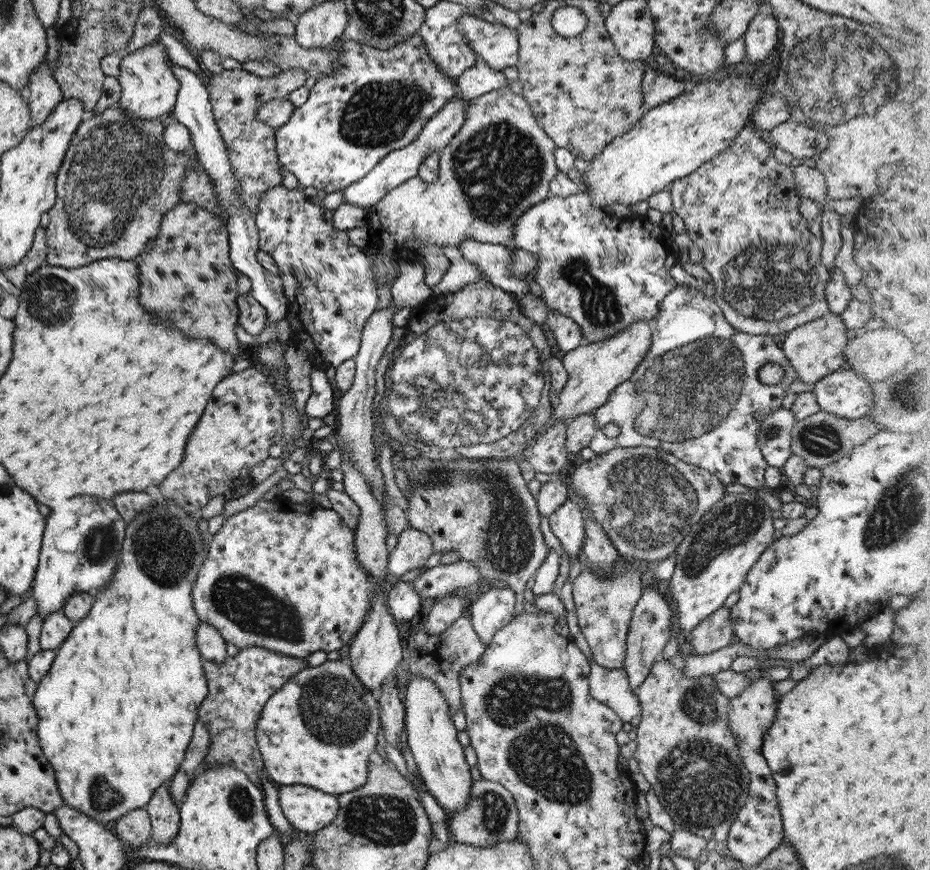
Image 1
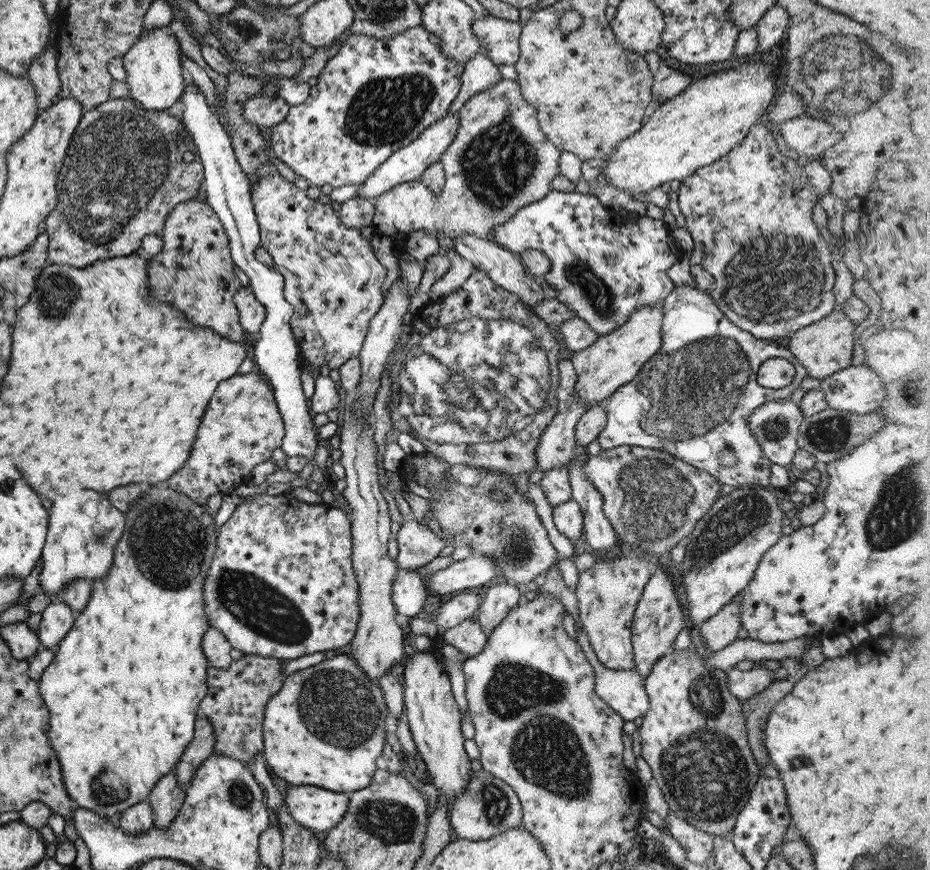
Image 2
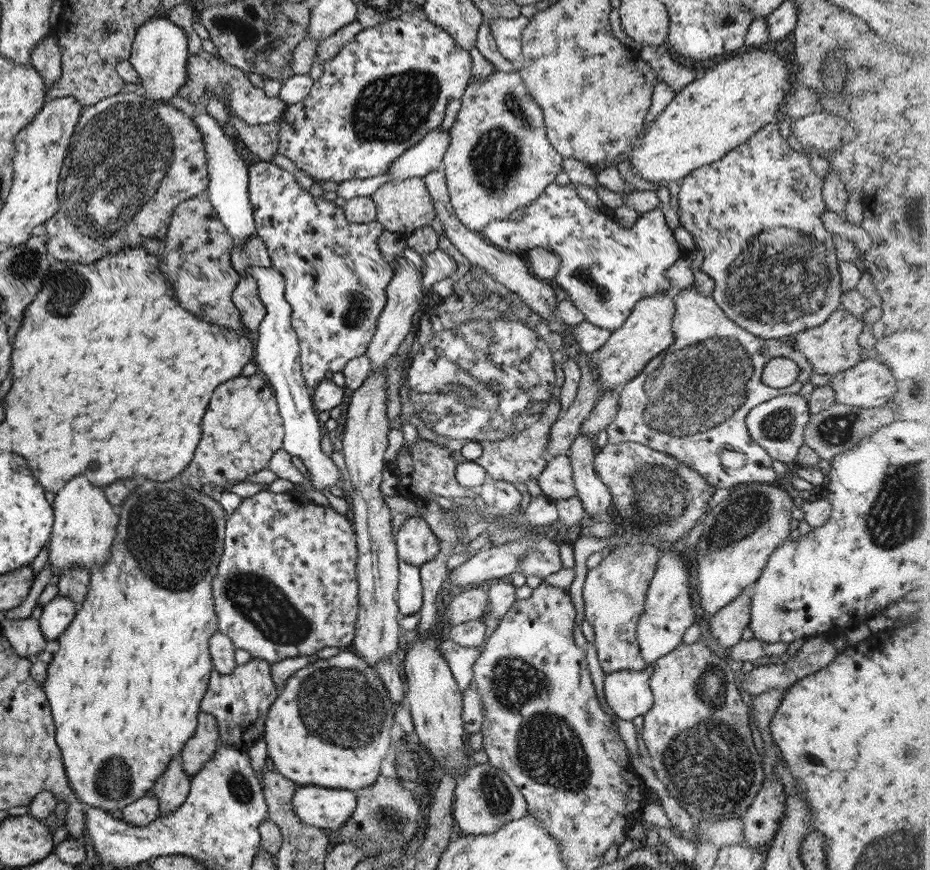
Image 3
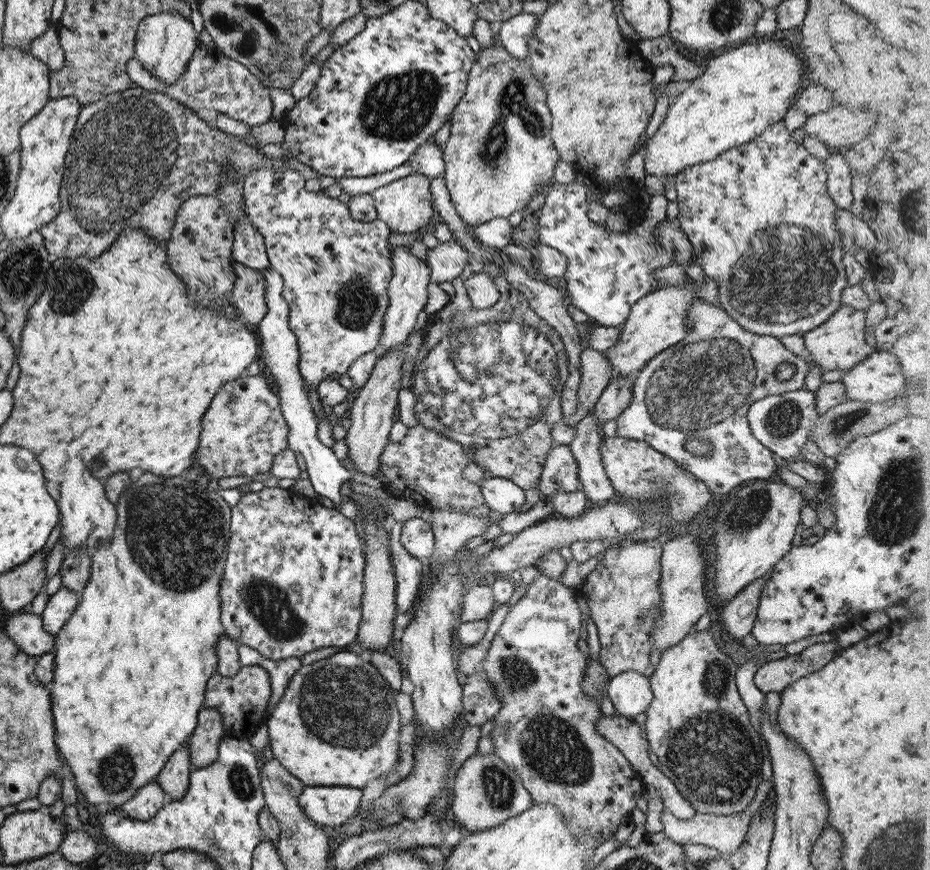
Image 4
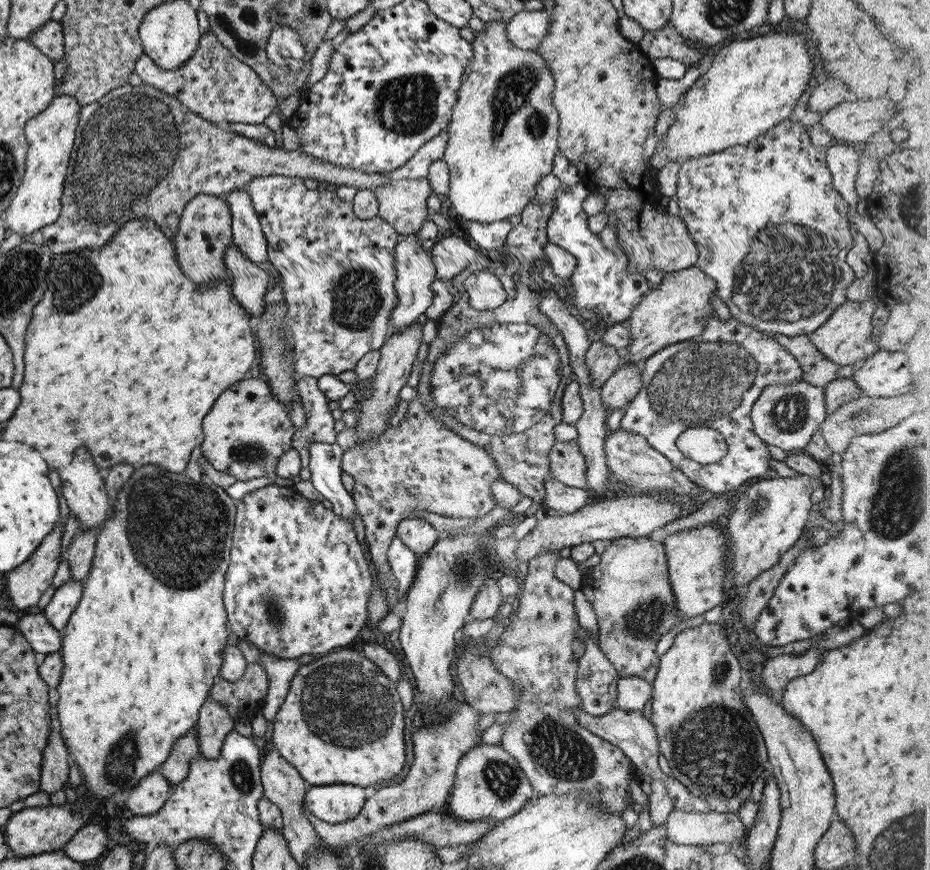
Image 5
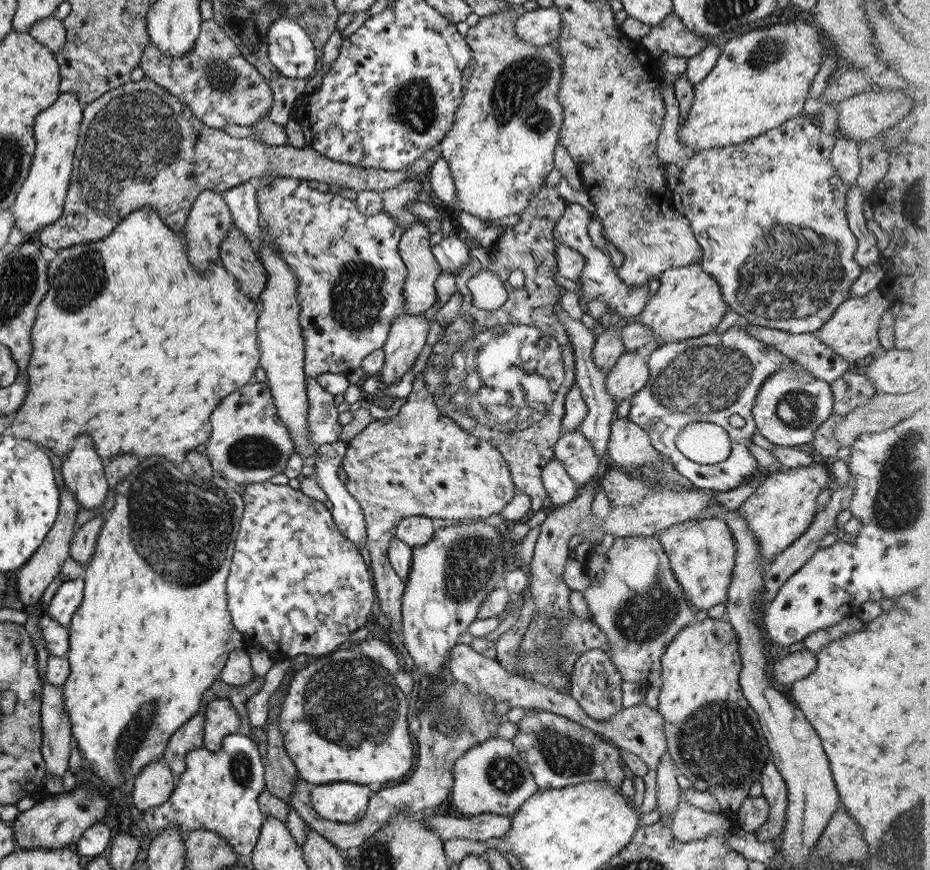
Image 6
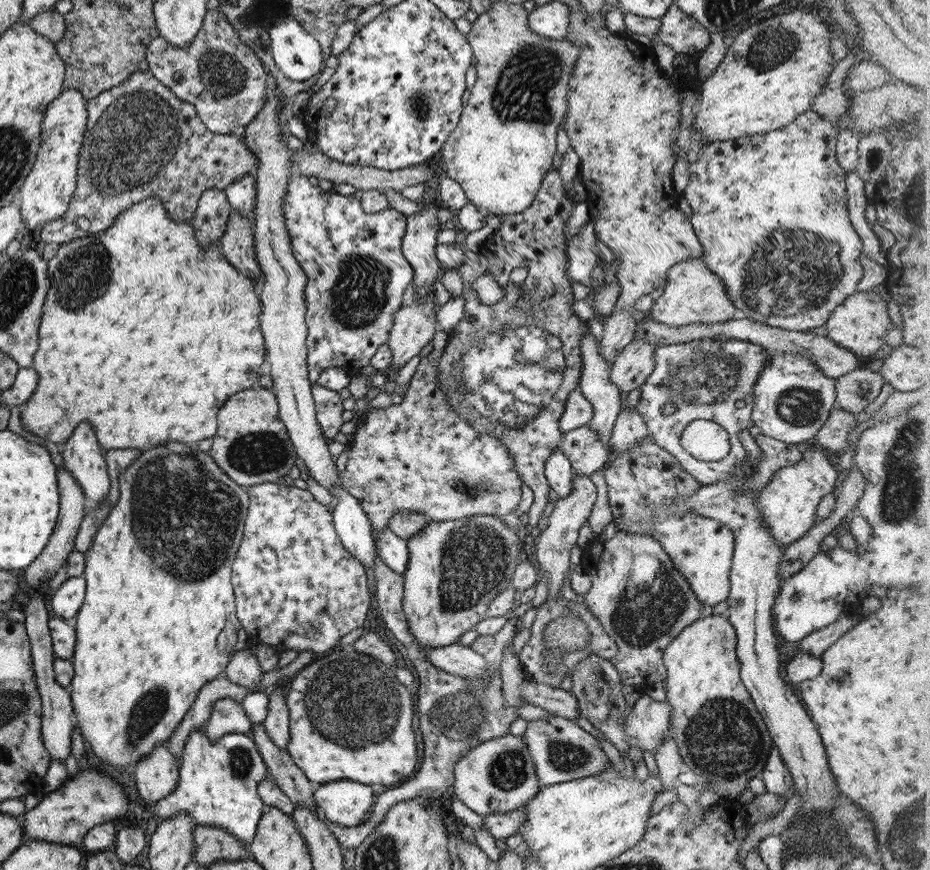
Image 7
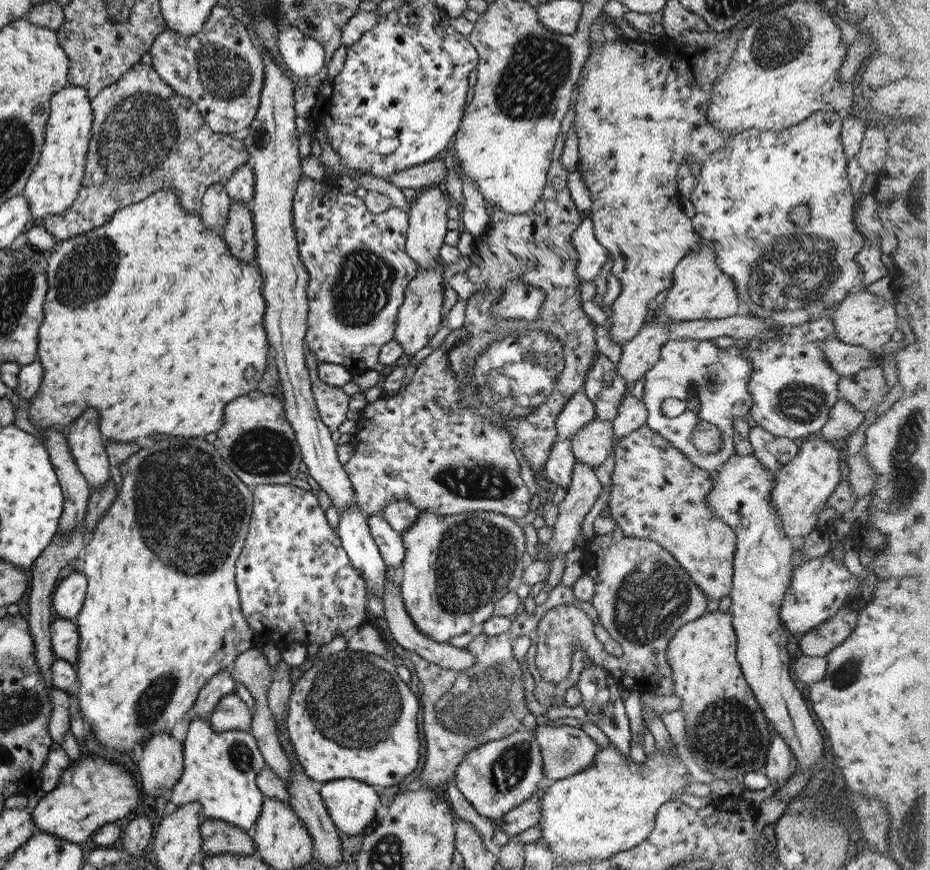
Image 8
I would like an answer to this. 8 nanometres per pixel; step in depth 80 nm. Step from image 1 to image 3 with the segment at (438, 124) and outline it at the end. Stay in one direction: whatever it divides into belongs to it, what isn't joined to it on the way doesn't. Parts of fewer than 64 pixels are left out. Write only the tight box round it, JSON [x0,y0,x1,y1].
[384,125,449,182]

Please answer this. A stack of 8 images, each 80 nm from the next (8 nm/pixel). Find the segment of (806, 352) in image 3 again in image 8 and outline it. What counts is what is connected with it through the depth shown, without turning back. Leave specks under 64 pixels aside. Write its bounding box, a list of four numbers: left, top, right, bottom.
[830,289,900,352]

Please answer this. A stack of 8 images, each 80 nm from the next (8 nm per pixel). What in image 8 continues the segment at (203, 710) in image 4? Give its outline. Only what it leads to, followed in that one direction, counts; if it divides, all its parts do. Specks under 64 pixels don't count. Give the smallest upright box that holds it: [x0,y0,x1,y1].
[207,693,252,732]

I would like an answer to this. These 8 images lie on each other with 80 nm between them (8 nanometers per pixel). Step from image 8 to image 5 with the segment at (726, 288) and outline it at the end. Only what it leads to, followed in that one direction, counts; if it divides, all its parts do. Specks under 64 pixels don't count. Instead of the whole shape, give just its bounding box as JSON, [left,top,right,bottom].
[617,264,716,364]

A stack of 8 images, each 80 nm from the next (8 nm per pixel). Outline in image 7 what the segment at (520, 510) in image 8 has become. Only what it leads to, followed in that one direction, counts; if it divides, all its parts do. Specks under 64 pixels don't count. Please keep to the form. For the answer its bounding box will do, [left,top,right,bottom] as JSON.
[340,328,521,539]

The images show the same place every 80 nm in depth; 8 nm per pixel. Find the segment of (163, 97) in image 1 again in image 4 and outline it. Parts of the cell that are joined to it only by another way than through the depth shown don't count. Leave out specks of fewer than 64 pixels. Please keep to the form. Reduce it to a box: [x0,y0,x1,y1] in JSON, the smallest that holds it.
[134,12,200,85]

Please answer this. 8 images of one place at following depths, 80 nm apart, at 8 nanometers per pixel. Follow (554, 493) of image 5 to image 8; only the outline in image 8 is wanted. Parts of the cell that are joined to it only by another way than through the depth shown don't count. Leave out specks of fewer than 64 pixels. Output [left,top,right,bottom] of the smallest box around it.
[544,438,576,490]

